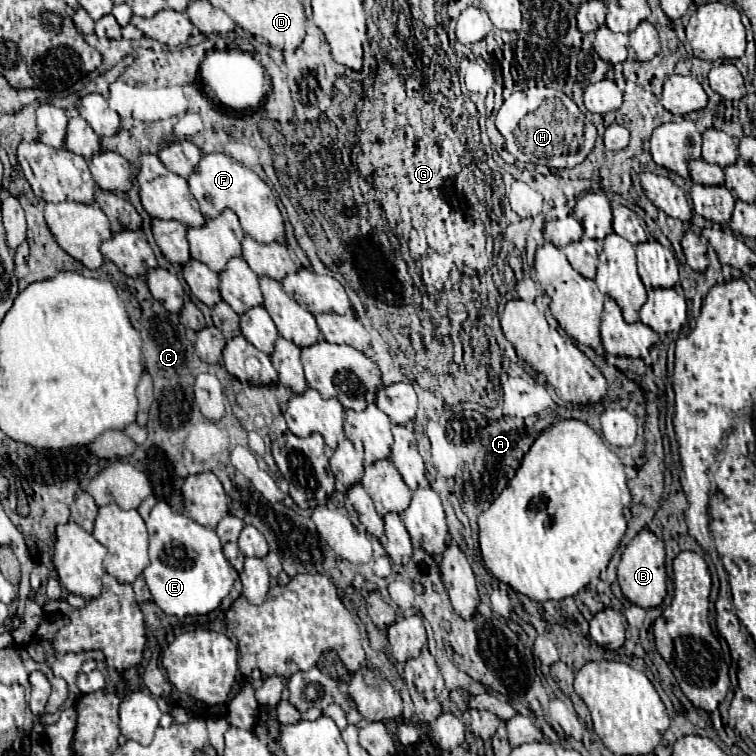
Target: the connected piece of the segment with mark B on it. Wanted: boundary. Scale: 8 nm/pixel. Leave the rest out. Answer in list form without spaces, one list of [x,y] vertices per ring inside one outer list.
[[[650,529],[640,531],[624,549],[620,565],[618,565],[618,583],[620,589],[624,593],[624,597],[634,603],[640,605],[644,609],[656,607],[662,603],[664,595],[666,595],[666,569],[664,569],[664,543],[662,539],[658,539]]]

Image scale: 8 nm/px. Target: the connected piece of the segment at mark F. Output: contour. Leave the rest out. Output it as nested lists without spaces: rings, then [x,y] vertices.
[[[206,153],[194,167],[192,175],[188,177],[188,187],[194,199],[200,205],[204,217],[216,217],[224,207],[232,209],[246,235],[256,239],[258,243],[272,243],[284,239],[284,221],[280,209],[276,205],[272,189],[246,165],[234,161],[224,153]]]

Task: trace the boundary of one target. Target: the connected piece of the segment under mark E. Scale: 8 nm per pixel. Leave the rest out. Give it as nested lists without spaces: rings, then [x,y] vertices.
[[[158,501],[146,521],[148,531],[156,531],[158,539],[150,541],[150,565],[144,569],[146,585],[154,603],[166,613],[176,617],[208,615],[216,611],[222,599],[232,591],[238,573],[226,559],[222,543],[212,527],[198,525],[194,519],[176,513],[166,501]]]

